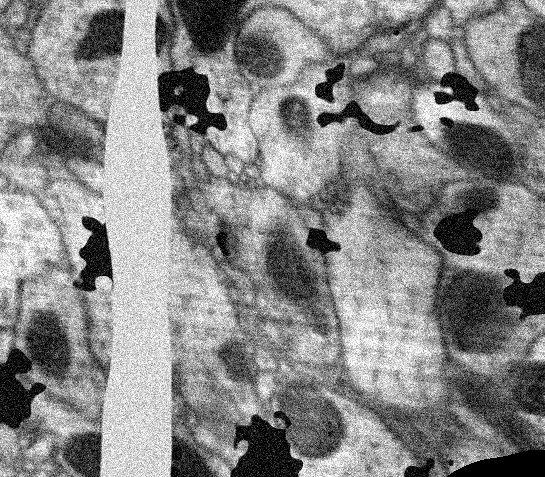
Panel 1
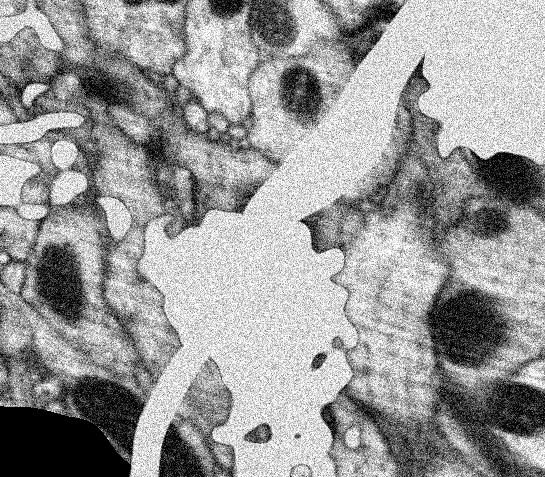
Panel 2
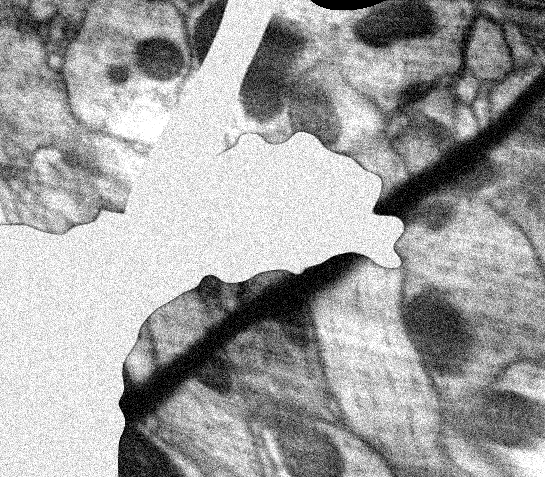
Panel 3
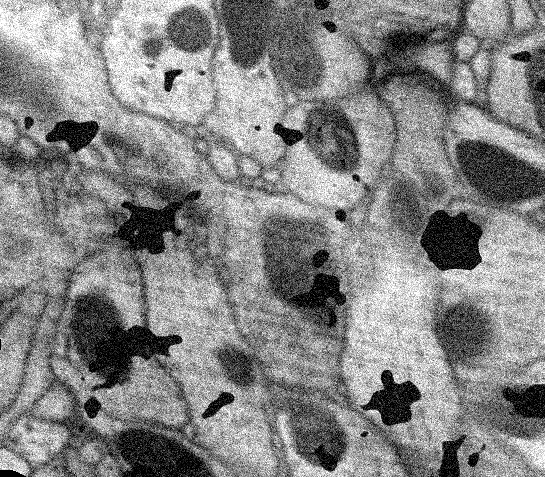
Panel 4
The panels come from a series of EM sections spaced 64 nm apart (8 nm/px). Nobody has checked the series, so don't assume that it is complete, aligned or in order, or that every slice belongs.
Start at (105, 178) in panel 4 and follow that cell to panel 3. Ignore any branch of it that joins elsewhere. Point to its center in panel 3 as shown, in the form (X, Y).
(66, 201)

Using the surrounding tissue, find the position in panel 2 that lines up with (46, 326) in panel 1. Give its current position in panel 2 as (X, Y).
(59, 264)

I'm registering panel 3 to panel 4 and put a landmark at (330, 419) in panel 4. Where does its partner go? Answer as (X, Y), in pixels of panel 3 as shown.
(325, 441)

